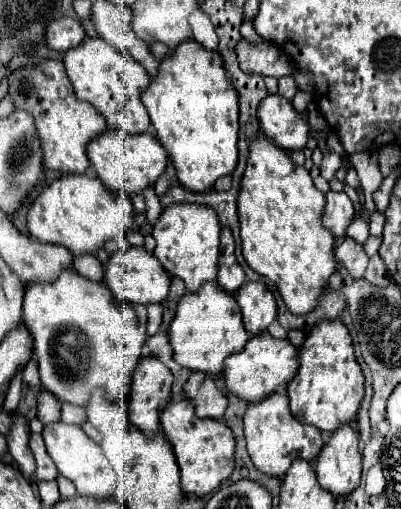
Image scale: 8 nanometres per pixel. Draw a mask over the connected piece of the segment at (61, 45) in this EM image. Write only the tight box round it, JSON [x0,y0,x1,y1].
[45,17,85,51]

